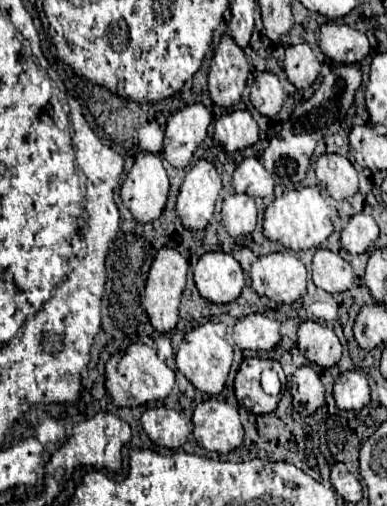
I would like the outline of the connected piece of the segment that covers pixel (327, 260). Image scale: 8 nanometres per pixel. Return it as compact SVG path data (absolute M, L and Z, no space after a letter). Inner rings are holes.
M317 249L311 263L313 283L327 293L343 293L353 283L351 265L329 249Z

